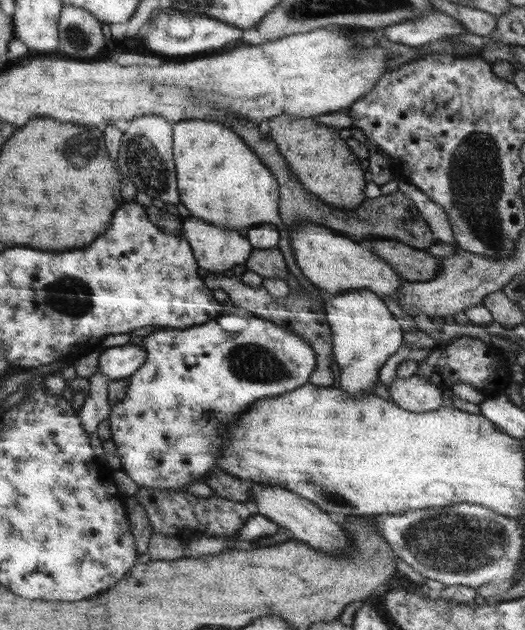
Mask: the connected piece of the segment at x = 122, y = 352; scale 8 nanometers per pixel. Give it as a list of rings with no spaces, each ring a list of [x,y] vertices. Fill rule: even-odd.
[[[126,344],[122,347],[110,347],[102,349],[99,356],[98,372],[106,374],[111,380],[124,379],[136,374],[147,361],[147,352],[142,345]]]

